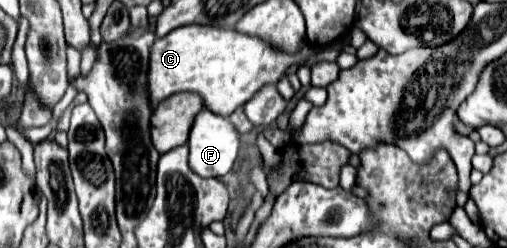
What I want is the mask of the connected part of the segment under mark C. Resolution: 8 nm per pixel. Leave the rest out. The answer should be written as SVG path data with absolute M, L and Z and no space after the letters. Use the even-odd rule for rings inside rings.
M182 26L168 36L154 40L150 48L148 90L150 104L166 100L178 92L194 92L202 98L204 108L218 112L218 116L230 116L236 108L244 106L264 84L276 84L286 68L302 64L312 54L310 46L304 46L298 54L288 56L276 50L268 42L244 36L232 28L206 28L206 26Z

